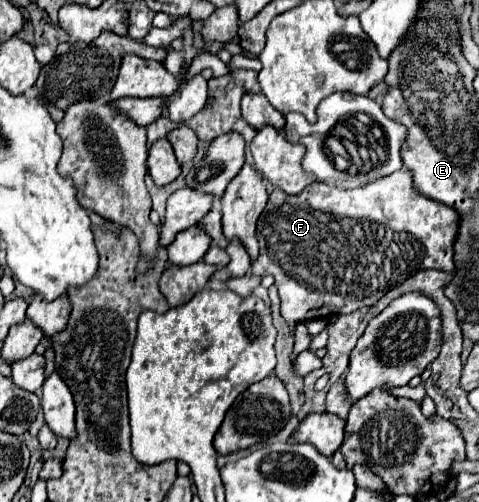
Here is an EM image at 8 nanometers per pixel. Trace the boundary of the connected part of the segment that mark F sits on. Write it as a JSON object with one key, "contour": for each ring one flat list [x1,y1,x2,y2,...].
{"contour":[[407,168,363,188,339,190,315,182,299,196,275,190,265,208,265,236,259,240,263,252,259,252,259,264,253,264,251,272,275,276,281,316,289,332,295,334,295,324,299,322,373,306,391,288,419,270,435,268,453,274,457,270,453,246,459,222,457,210,413,188,413,176]]}

